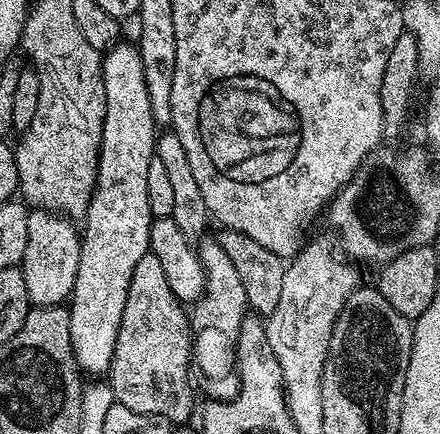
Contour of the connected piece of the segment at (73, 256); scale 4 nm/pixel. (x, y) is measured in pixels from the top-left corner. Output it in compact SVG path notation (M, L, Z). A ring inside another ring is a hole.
M29 211L26 222L26 254L24 255L24 277L28 299L35 307L45 308L63 305L74 290L74 278L78 278L80 237L71 219L54 212Z

